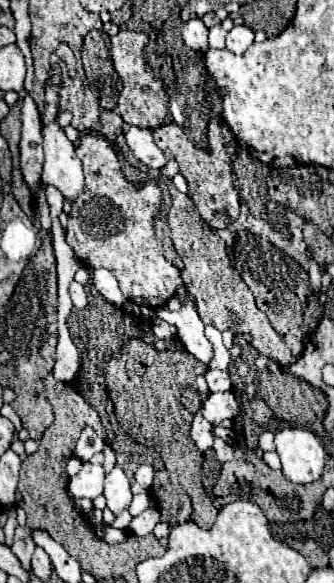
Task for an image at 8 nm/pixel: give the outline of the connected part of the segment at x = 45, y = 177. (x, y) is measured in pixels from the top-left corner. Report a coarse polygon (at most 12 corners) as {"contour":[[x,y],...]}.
{"contour":[[56,69],[46,87],[42,181],[72,203],[82,163],[56,121]]}

